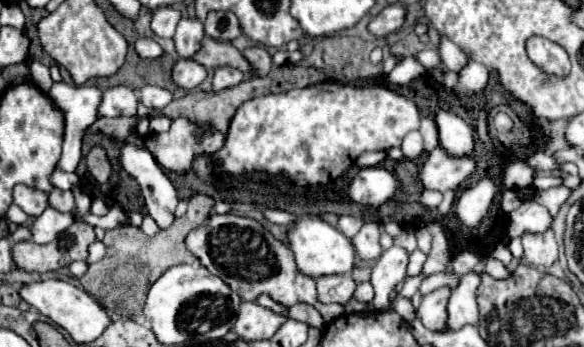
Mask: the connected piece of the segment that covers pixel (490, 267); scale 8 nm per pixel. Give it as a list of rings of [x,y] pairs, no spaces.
[[[487,259],[485,273],[489,273],[489,275],[495,277],[495,279],[505,279],[505,277],[509,277],[507,267],[505,267],[501,261],[495,261],[495,259]]]

